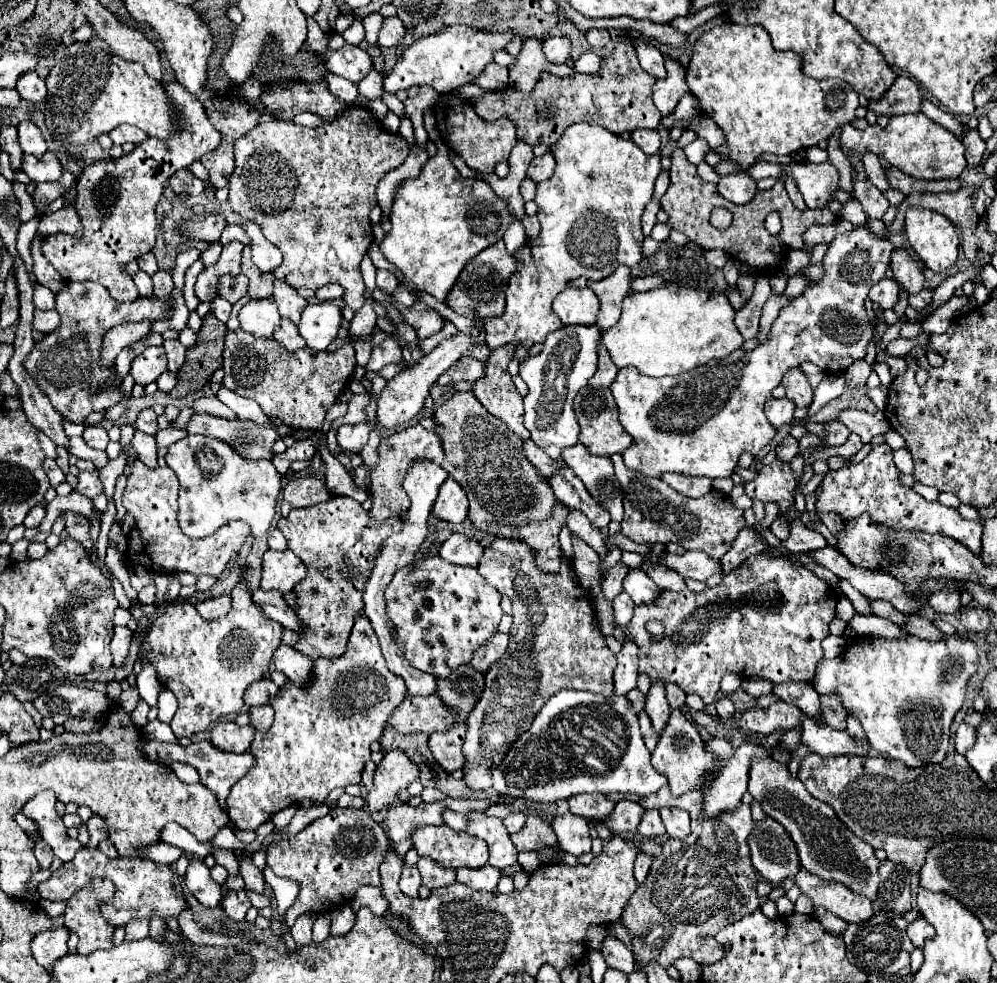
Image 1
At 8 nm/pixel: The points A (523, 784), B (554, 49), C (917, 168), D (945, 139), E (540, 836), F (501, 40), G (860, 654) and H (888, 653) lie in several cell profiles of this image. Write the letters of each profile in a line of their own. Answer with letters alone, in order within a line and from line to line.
A
B
C D
E
F
G H

